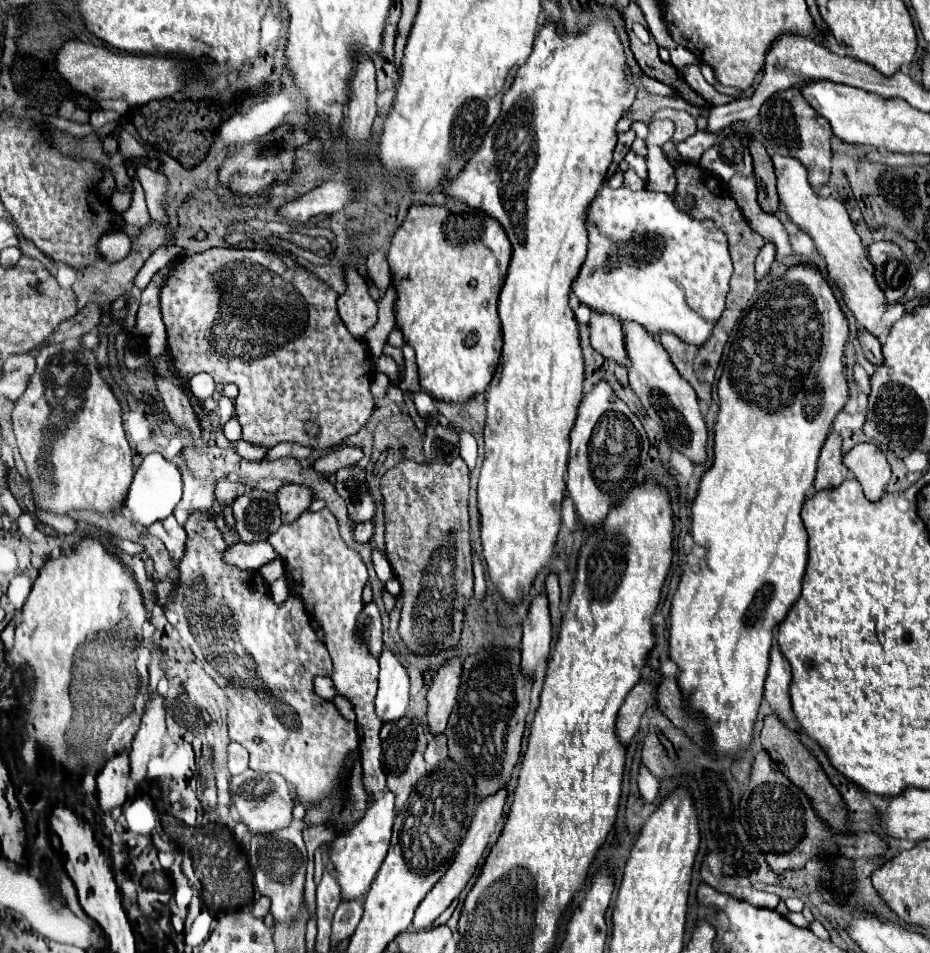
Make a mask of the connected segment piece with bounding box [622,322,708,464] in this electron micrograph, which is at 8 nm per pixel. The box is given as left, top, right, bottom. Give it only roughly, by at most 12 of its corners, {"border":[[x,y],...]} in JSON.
{"border":[[622,322],[650,418],[694,464],[708,458],[698,396],[644,328]]}

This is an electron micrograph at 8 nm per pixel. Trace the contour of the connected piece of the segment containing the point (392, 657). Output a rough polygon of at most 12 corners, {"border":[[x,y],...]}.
{"border":[[384,648],[376,712],[382,722],[404,716],[408,670]]}

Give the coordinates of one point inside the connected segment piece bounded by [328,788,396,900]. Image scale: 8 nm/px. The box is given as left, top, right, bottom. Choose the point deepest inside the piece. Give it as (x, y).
(357, 856)

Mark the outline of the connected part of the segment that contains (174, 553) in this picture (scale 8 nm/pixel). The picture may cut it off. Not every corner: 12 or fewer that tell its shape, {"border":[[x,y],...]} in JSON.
{"border":[[168,516],[146,528],[166,544],[174,564],[182,558],[184,528]]}

